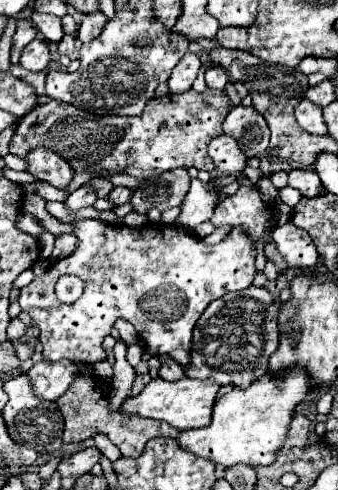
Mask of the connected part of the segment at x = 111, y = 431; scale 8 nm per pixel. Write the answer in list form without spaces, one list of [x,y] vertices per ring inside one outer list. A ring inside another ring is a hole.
[[[78,375],[76,381],[70,385],[70,389],[56,401],[58,409],[62,411],[64,417],[64,443],[78,443],[94,433],[104,433],[122,453],[122,457],[136,459],[144,451],[148,439],[152,437],[178,437],[178,429],[170,427],[164,421],[154,421],[154,419],[142,419],[142,417],[124,417],[120,411],[110,411],[108,409],[108,393],[102,393],[102,381],[98,377],[84,377]]]

